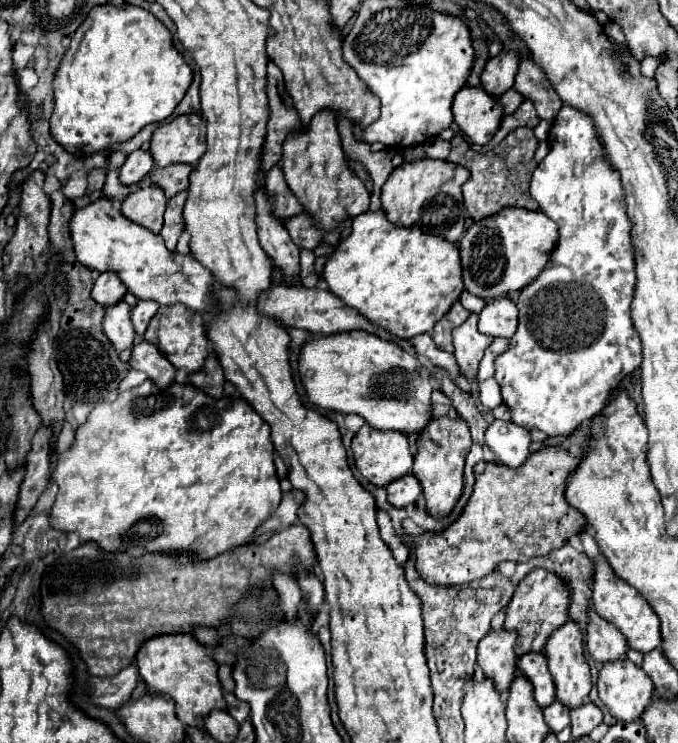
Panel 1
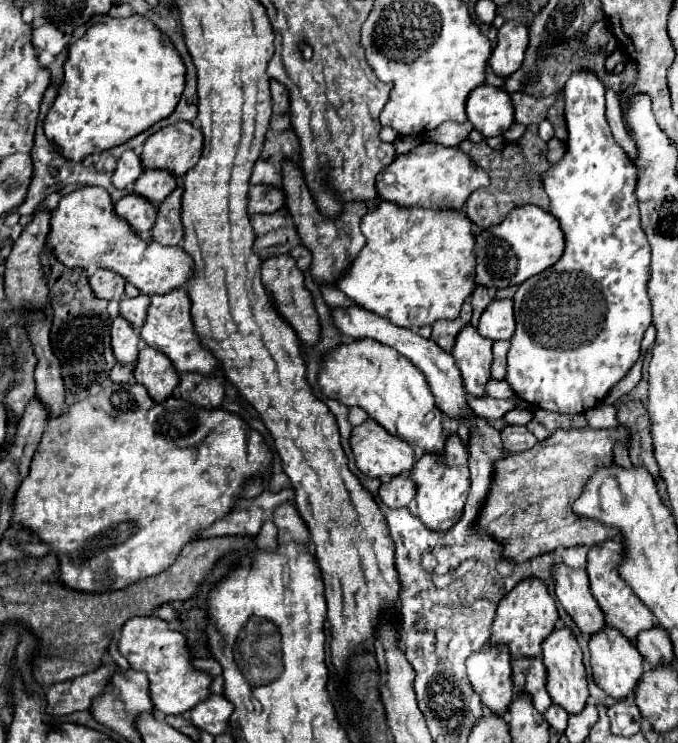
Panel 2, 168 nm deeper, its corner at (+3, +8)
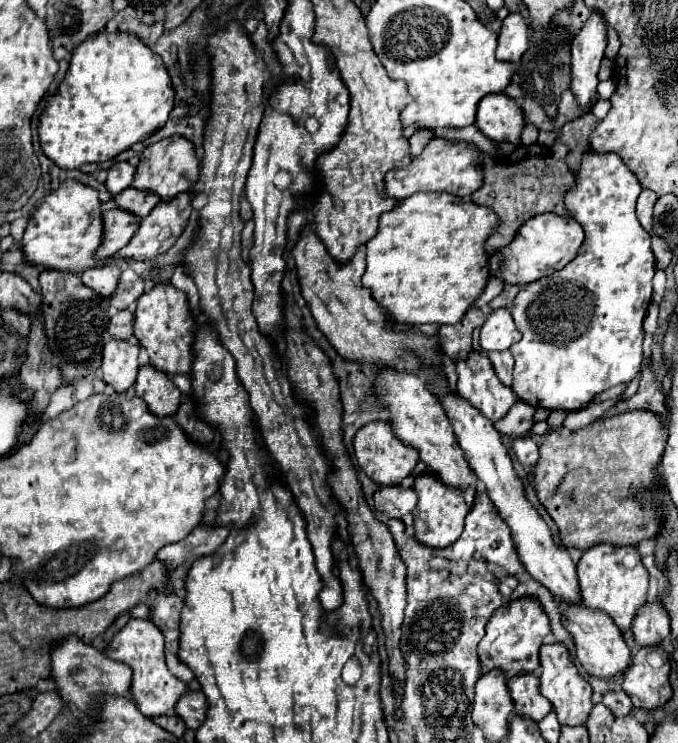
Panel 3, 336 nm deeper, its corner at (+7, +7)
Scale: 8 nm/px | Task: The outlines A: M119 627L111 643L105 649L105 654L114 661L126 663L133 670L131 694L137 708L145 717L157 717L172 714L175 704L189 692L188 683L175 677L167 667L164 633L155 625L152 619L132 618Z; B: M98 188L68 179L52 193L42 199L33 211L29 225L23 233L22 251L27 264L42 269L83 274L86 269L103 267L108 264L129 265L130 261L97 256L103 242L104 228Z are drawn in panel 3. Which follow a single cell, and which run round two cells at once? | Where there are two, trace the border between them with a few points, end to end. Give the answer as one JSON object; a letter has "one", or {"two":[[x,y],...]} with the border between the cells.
{"A":"one","B":"one"}

